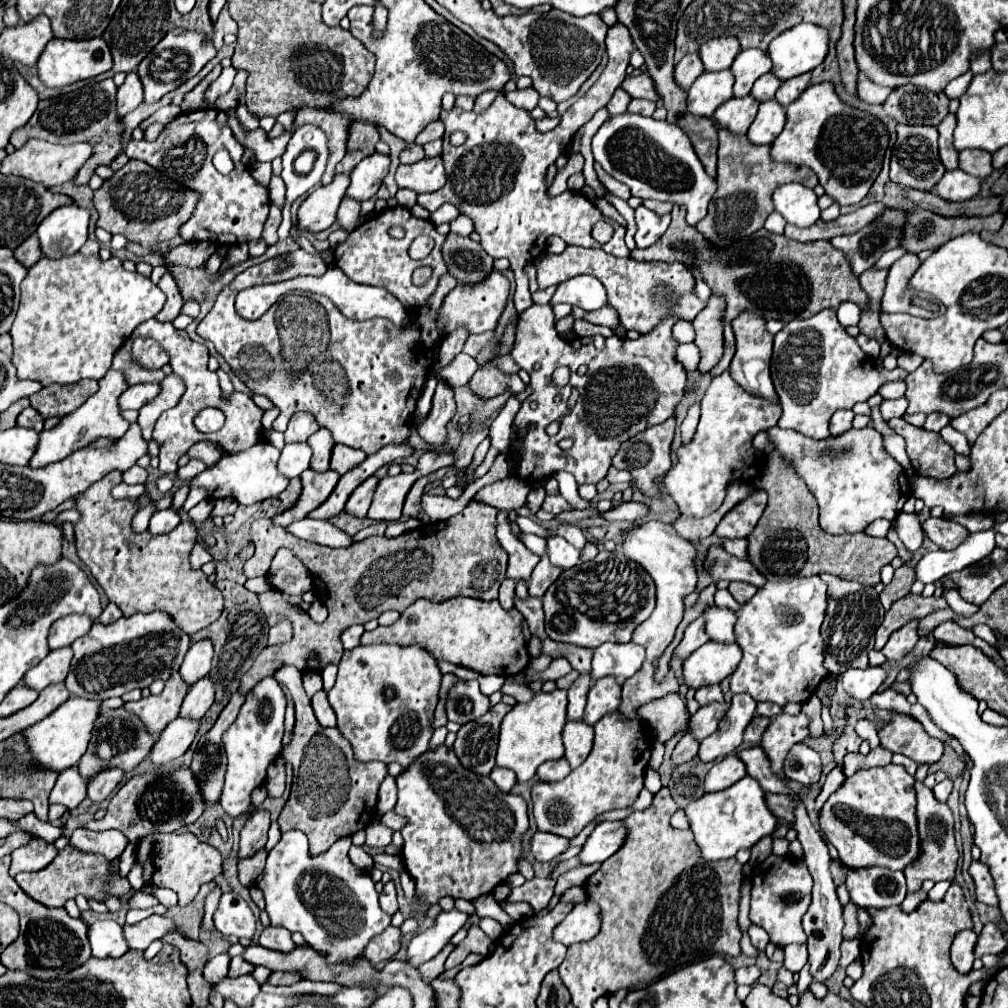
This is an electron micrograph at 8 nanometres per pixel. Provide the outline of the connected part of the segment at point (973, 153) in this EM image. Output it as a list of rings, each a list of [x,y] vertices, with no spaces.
[[[965,149],[959,153],[959,169],[973,177],[987,179],[993,173],[991,167],[991,153],[979,149]]]

